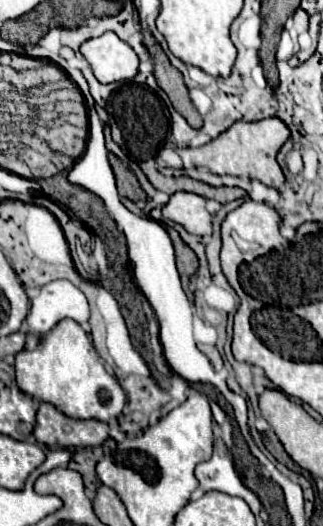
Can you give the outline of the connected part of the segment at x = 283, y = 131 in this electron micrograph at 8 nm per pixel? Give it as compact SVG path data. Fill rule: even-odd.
M264 118L260 122L236 122L206 146L192 150L192 160L198 166L208 168L212 174L230 174L240 178L260 180L266 186L280 190L284 186L284 174L276 162L276 154L290 138L290 130L280 118Z

